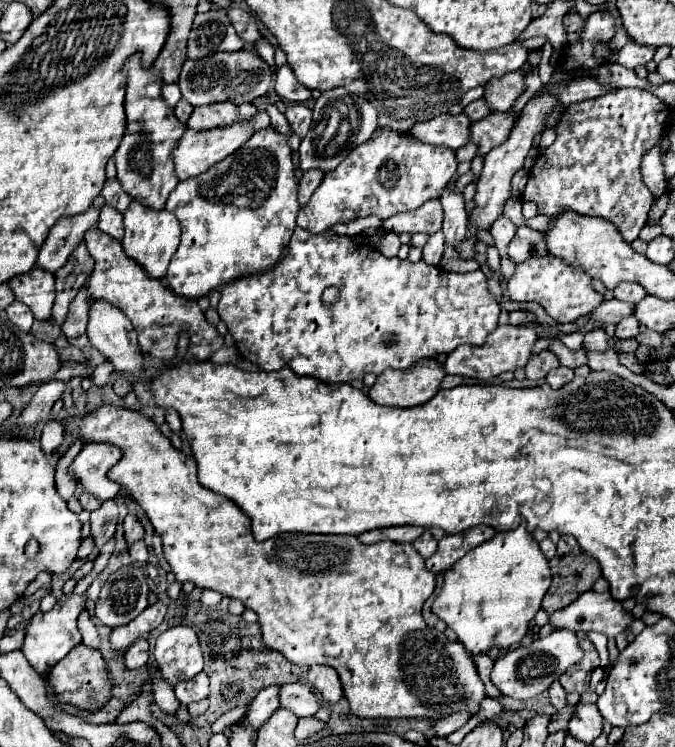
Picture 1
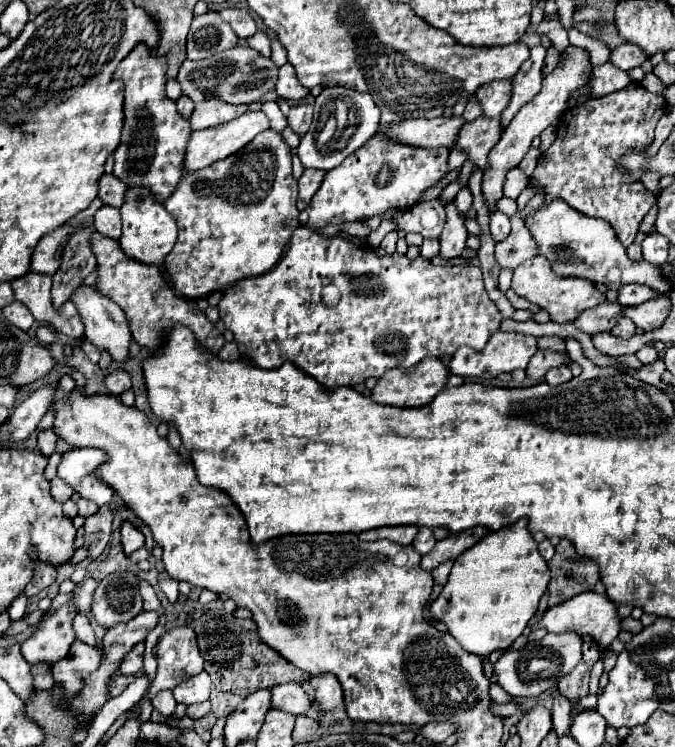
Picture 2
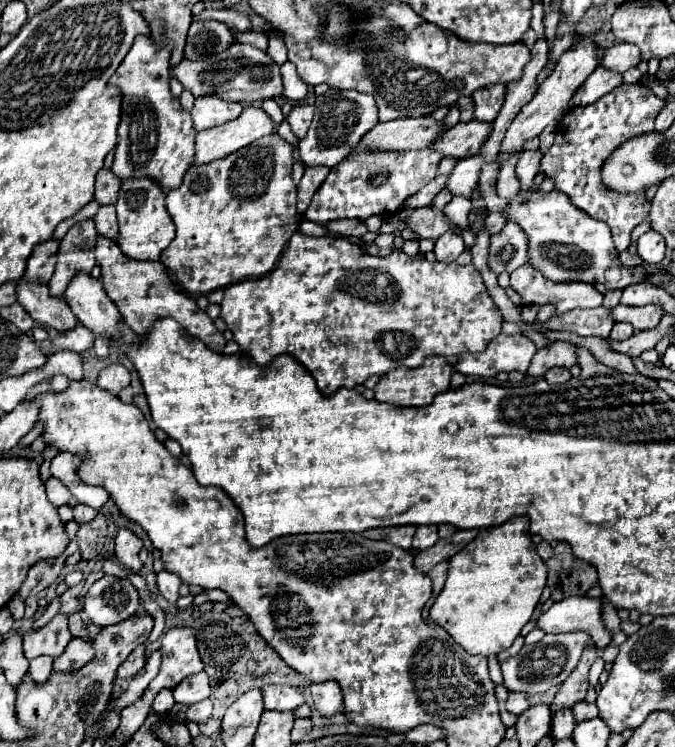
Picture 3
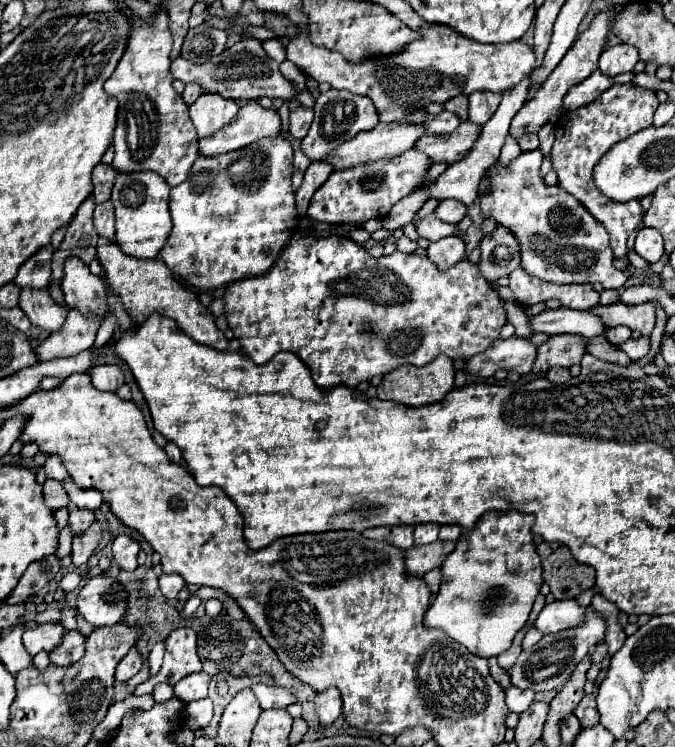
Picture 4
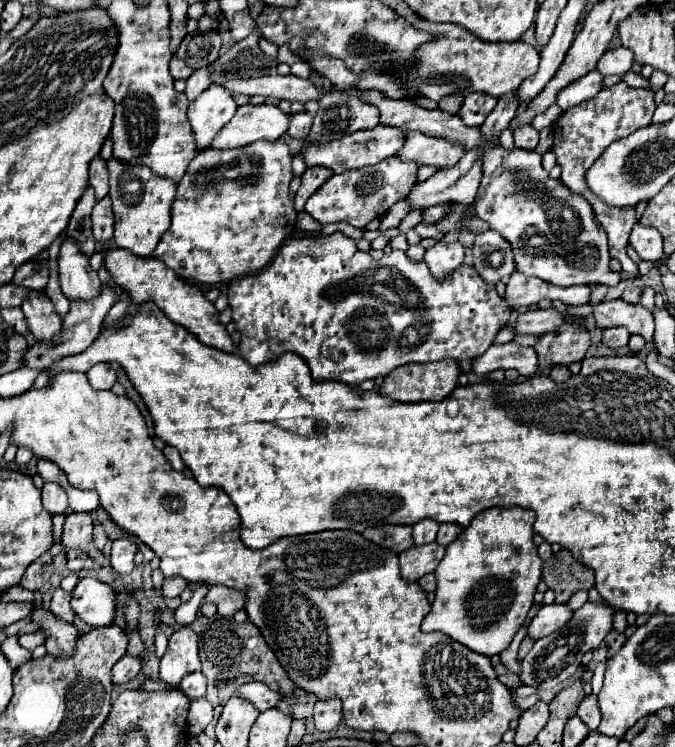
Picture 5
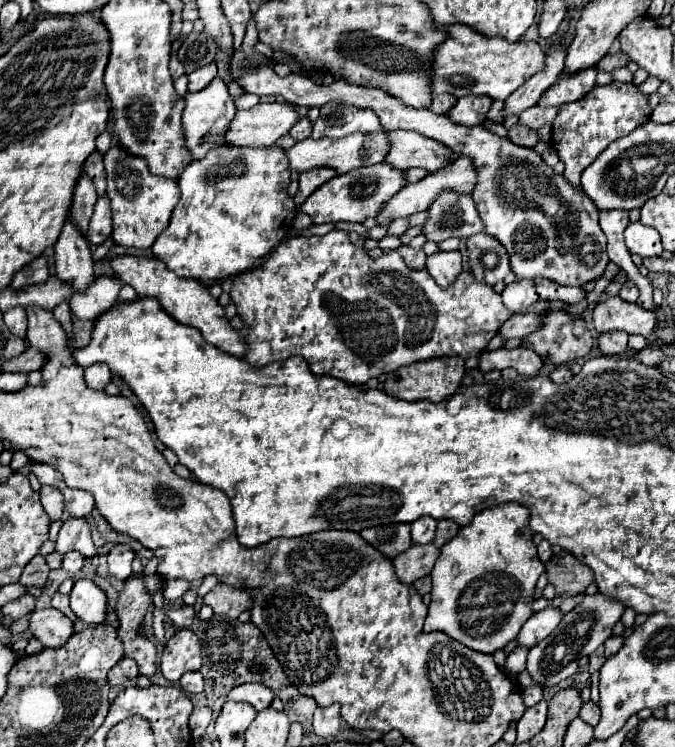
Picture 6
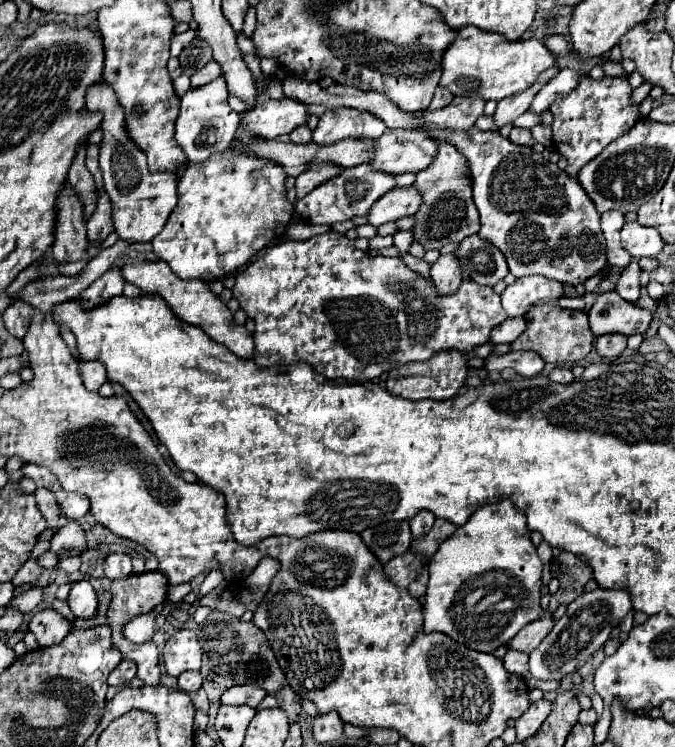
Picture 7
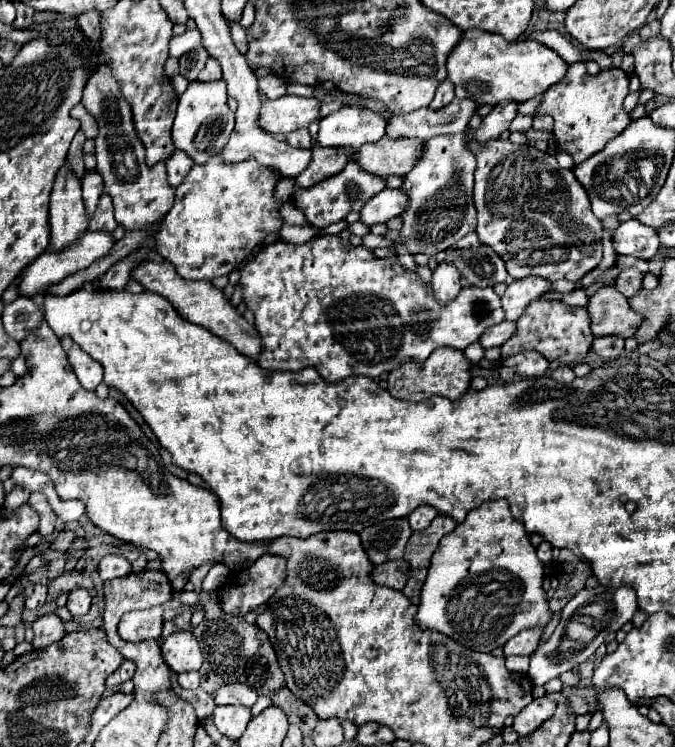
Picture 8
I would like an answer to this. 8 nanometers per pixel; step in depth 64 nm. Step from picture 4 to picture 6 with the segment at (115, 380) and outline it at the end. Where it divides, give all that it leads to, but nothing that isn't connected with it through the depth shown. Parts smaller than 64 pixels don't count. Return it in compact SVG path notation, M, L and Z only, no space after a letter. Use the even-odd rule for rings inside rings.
M98 362L98 364L92 364L84 370L84 378L86 378L86 386L92 388L92 390L104 390L104 386L112 380L112 374L108 370L106 364Z

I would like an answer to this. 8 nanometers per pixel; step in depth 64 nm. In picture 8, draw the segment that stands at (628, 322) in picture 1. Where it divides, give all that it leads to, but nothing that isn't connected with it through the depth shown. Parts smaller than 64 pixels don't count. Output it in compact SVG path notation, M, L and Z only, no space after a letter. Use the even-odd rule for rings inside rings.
M602 336L594 338L592 350L602 358L616 358L624 350L624 340L618 336Z

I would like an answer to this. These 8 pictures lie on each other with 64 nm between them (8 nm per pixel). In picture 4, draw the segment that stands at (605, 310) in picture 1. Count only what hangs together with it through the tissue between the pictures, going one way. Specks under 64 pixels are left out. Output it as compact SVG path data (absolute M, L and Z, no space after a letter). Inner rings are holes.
M570 308L542 310L540 314L530 316L528 322L534 332L544 332L544 334L570 332L570 334L582 334L586 338L594 338L606 332L606 326L598 316L584 310L570 310Z

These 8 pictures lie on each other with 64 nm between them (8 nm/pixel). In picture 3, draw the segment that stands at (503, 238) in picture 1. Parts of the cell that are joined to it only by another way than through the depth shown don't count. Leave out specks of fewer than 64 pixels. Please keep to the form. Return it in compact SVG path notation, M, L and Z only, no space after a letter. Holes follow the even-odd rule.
M494 212L494 214L488 214L486 216L486 230L490 232L490 234L498 234L498 230L502 230L502 226L506 224L506 220L504 218L500 218L500 214L498 212Z

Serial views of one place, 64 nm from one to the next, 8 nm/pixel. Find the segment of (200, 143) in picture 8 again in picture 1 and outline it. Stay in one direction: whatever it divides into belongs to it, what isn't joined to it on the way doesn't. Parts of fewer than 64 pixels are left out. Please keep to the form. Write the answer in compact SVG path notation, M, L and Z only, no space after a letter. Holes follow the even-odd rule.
M216 102L210 106L194 108L194 112L186 124L192 130L210 130L210 128L218 128L218 126L228 126L236 120L252 118L254 114L256 114L256 108L252 104L236 106L232 102Z

